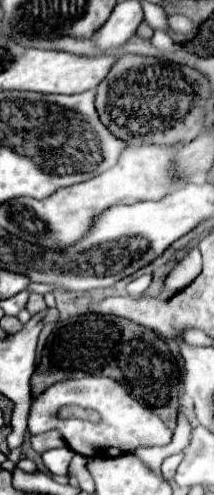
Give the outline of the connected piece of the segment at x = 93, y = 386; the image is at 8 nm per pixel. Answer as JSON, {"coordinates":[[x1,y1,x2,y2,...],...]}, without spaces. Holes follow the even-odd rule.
{"coordinates":[[85,377,85,379,69,379,59,381,51,387,47,387,43,393,39,393,33,399,31,413,29,413,29,431,33,435,45,433,51,429,59,429,67,445,85,457,119,457,123,453,129,453,141,445,167,445,171,443,173,431,149,409,145,409,141,403,137,403,123,385,109,377],[65,405,77,405,85,409,93,409,99,413,99,421,81,421,81,419,59,419,57,413]]}

